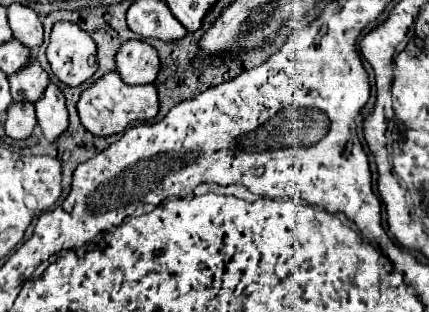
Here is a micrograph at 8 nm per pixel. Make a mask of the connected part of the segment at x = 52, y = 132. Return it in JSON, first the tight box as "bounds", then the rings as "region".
{"bounds":[34,82,68,142],"region":[[[50,82],[44,94],[40,96],[40,102],[36,102],[34,106],[44,138],[48,142],[54,142],[68,128],[68,112],[66,112],[62,90]]]}

